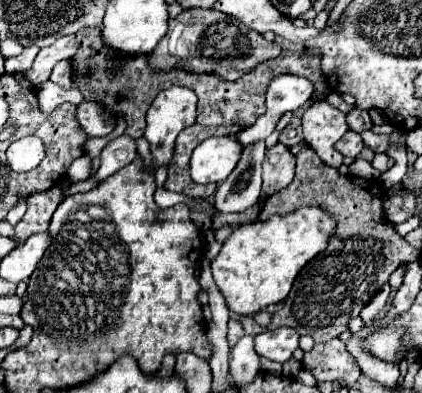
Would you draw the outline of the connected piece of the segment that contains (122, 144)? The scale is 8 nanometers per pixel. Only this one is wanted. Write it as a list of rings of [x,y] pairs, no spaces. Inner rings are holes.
[[[122,135],[118,139],[112,139],[100,155],[100,161],[102,161],[100,169],[92,174],[90,179],[102,181],[104,177],[108,177],[108,175],[116,173],[118,169],[122,169],[124,165],[128,165],[134,157],[136,157],[136,143],[132,137]]]

